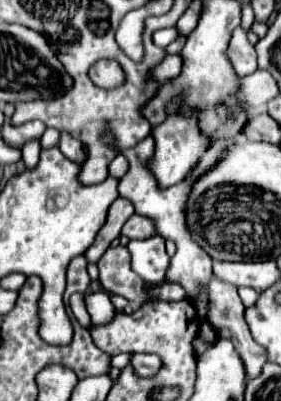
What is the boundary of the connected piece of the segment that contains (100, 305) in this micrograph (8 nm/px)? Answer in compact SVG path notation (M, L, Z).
M89 292L85 298L85 304L87 304L87 310L91 314L89 328L93 328L95 324L109 324L115 318L117 310L115 310L109 294L105 294L105 292Z

